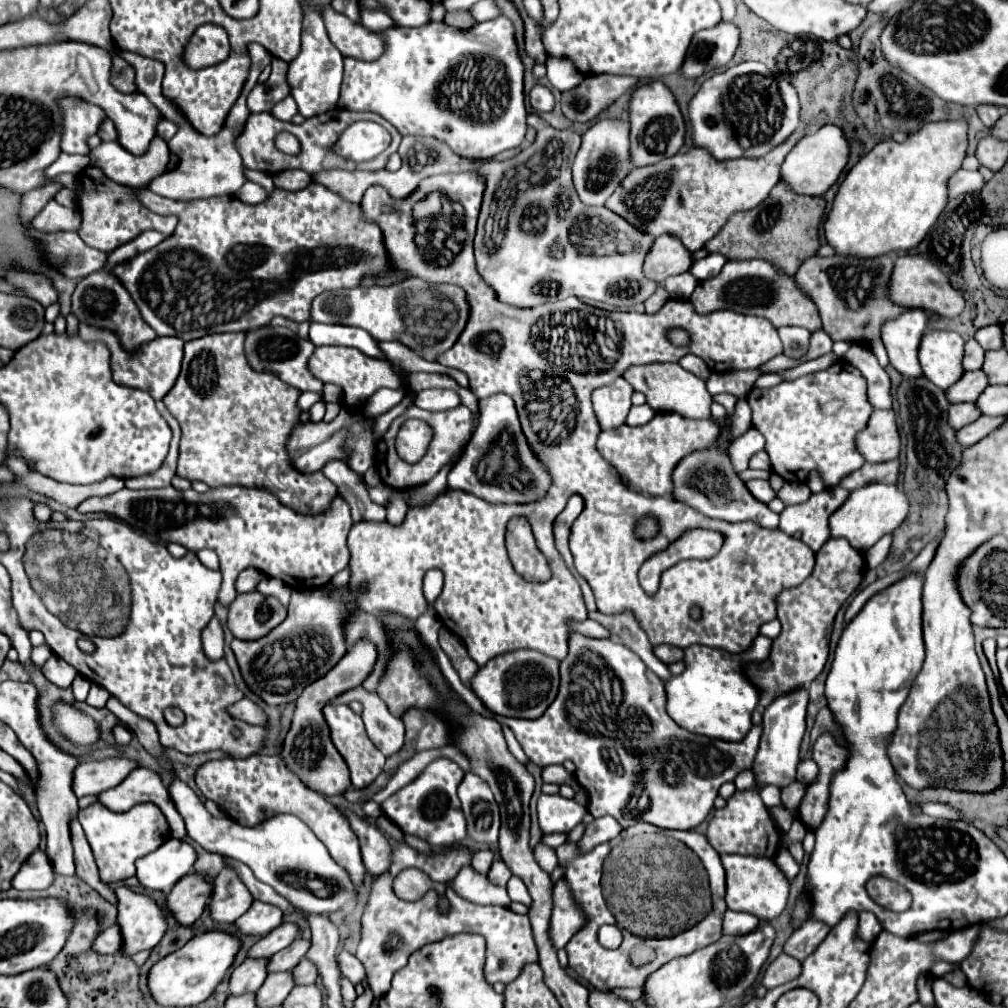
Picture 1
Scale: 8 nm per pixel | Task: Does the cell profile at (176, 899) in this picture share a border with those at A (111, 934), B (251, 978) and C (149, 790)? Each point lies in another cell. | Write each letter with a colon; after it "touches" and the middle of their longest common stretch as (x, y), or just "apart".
A: apart
B: apart
C: apart

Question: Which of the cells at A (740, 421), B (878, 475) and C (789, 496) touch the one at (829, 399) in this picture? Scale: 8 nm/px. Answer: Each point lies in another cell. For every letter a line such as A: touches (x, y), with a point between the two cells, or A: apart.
A: touches (750, 411)
B: touches (851, 472)
C: touches (795, 480)

